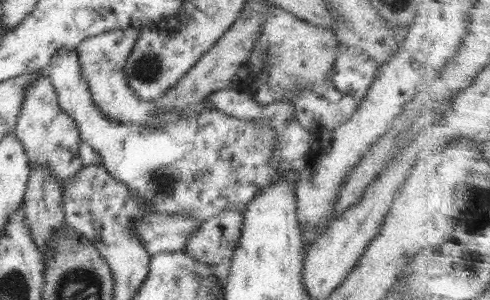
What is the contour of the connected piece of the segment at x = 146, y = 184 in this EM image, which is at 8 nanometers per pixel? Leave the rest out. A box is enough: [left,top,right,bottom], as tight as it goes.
[45,49,282,221]

